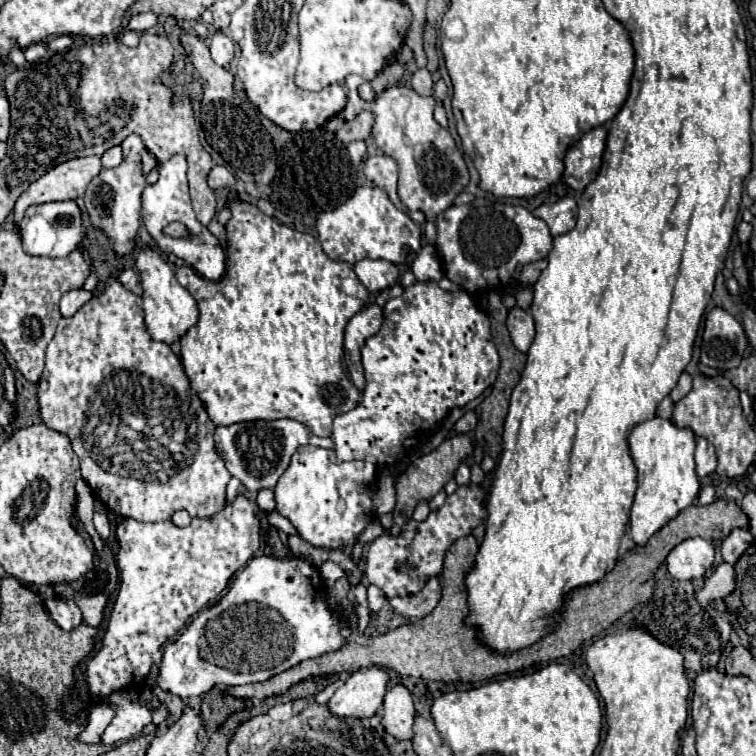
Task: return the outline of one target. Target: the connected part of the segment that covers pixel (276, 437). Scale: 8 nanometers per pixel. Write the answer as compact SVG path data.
M276 419L276 421L250 421L234 423L230 427L216 427L214 433L216 451L224 459L232 477L238 477L248 491L274 489L280 475L286 471L290 457L300 445L314 443L324 449L332 449L332 439L316 437L310 429L294 419Z

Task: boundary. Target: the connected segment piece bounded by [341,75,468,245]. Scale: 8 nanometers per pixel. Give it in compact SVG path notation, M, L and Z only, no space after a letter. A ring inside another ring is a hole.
M359 75L348 76L346 86L349 90L347 104L341 112L346 121L350 121L358 114L359 109L368 109L374 115L374 127L372 137L378 145L378 149L384 151L384 155L390 155L400 165L400 181L398 181L398 195L402 203L410 211L424 211L426 213L426 229L424 237L428 245L434 245L436 241L436 227L434 219L442 211L446 211L454 197L468 185L468 169L466 163L456 149L456 143L448 129L442 129L434 117L434 97L422 97L412 87L390 87L388 91L380 93L374 101L366 103L360 98L357 88L364 83Z

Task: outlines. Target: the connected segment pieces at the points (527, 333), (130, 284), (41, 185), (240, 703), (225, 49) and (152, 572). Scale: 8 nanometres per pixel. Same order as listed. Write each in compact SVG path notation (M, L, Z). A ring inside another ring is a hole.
M520 307L510 309L508 313L508 331L518 351L528 351L532 339L534 339L534 319L530 311L524 311Z
M126 269L126 271L122 271L122 275L120 275L120 281L122 281L122 285L126 287L126 289L130 289L132 293L136 293L136 295L142 295L142 287L140 287L140 277L132 271L132 269Z
M100 157L70 159L66 163L56 165L18 197L14 207L14 221L20 223L24 211L30 205L40 205L48 201L70 201L82 197L86 185L100 173L100 169Z
M212 689L208 691L202 701L200 701L200 715L202 715L202 725L204 729L210 733L214 733L232 713L238 713L246 709L246 701L244 699L234 699L224 695L220 689Z
M216 31L214 37L212 37L212 41L210 41L210 53L212 53L212 59L220 67L228 67L228 63L234 57L234 41L226 33Z
M240 493L232 503L226 503L222 511L212 515L212 519L192 519L188 527L176 527L172 519L160 523L140 523L136 519L126 518L116 528L119 551L116 555L117 568L120 569L120 591L108 621L106 635L102 639L102 649L88 663L88 687L92 693L108 699L116 709L114 721L104 731L104 745L112 745L124 739L138 735L152 719L150 711L140 707L136 699L116 699L122 691L134 691L140 687L152 663L162 661L162 647L168 639L178 635L186 621L208 607L228 585L230 577L244 567L260 549L260 521L254 513L254 505Z

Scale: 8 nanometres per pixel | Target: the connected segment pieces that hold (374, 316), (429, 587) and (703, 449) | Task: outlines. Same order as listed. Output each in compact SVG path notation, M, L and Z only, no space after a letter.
M372 303L366 305L362 311L358 311L346 325L344 331L344 361L346 367L350 371L350 377L354 381L354 385L362 391L364 389L364 371L362 371L362 363L356 361L360 355L360 349L364 345L364 341L368 337L372 337L374 333L378 333L380 325L382 325L384 317L382 317L382 309Z
M434 575L432 579L428 579L424 589L420 589L418 593L414 593L410 597L388 599L388 603L396 613L400 613L404 617L422 619L424 615L428 615L436 607L438 599L440 599L440 583L438 583L438 577Z
M698 437L696 439L696 473L698 473L698 479L710 475L714 469L716 469L714 445L708 443L706 439Z

